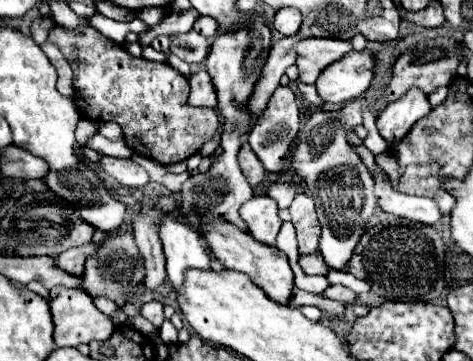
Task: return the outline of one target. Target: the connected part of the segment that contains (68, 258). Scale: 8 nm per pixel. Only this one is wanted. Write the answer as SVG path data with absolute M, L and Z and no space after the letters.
M91 242L89 246L83 246L83 248L71 248L71 250L59 254L59 256L55 258L55 266L57 266L59 270L71 274L71 276L81 276L81 274L83 274L83 260L85 260L91 252L95 252L95 244L93 244L93 242Z

